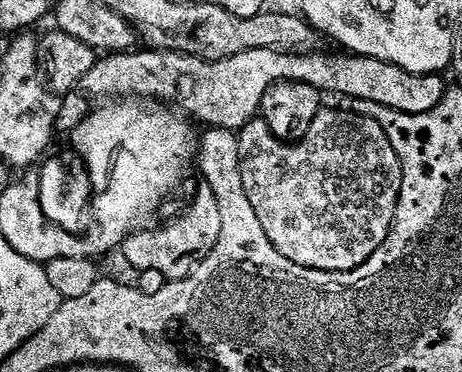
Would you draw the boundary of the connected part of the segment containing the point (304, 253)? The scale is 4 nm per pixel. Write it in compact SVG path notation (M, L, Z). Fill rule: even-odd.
M322 109L318 116L315 117L310 131L297 142L281 142L276 139L265 120L261 117L252 119L239 132L241 138L239 161L241 162L243 189L247 193L247 201L251 201L251 209L255 209L255 217L259 217L259 225L263 225L263 233L267 233L271 245L279 253L283 253L283 257L287 257L287 261L295 261L295 265L303 265L316 271L353 271L356 267L363 265L387 241L399 205L403 169L399 157L387 137L387 133L379 125L379 121L368 119L365 115L356 114L352 110L349 111ZM341 135L349 135L349 143L345 143L345 139L341 139Z

